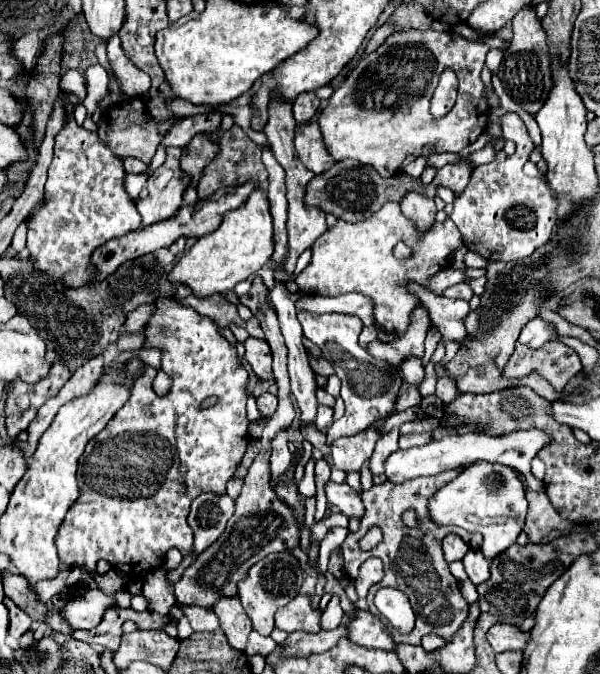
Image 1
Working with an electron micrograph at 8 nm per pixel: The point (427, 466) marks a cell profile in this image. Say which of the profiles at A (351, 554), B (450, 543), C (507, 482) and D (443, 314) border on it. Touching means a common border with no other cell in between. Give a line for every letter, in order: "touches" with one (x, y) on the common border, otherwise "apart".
A: touches (423, 476)
B: apart
C: touches (493, 462)
D: apart

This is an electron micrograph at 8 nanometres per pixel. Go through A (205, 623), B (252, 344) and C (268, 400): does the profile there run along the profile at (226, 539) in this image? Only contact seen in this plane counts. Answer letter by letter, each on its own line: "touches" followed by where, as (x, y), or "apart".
A: touches (197, 606)
B: touches (271, 357)
C: touches (277, 405)

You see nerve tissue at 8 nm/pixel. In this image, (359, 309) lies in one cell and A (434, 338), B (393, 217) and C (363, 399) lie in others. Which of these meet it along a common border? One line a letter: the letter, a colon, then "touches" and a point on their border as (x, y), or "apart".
A: apart
B: touches (351, 292)
C: touches (334, 311)

